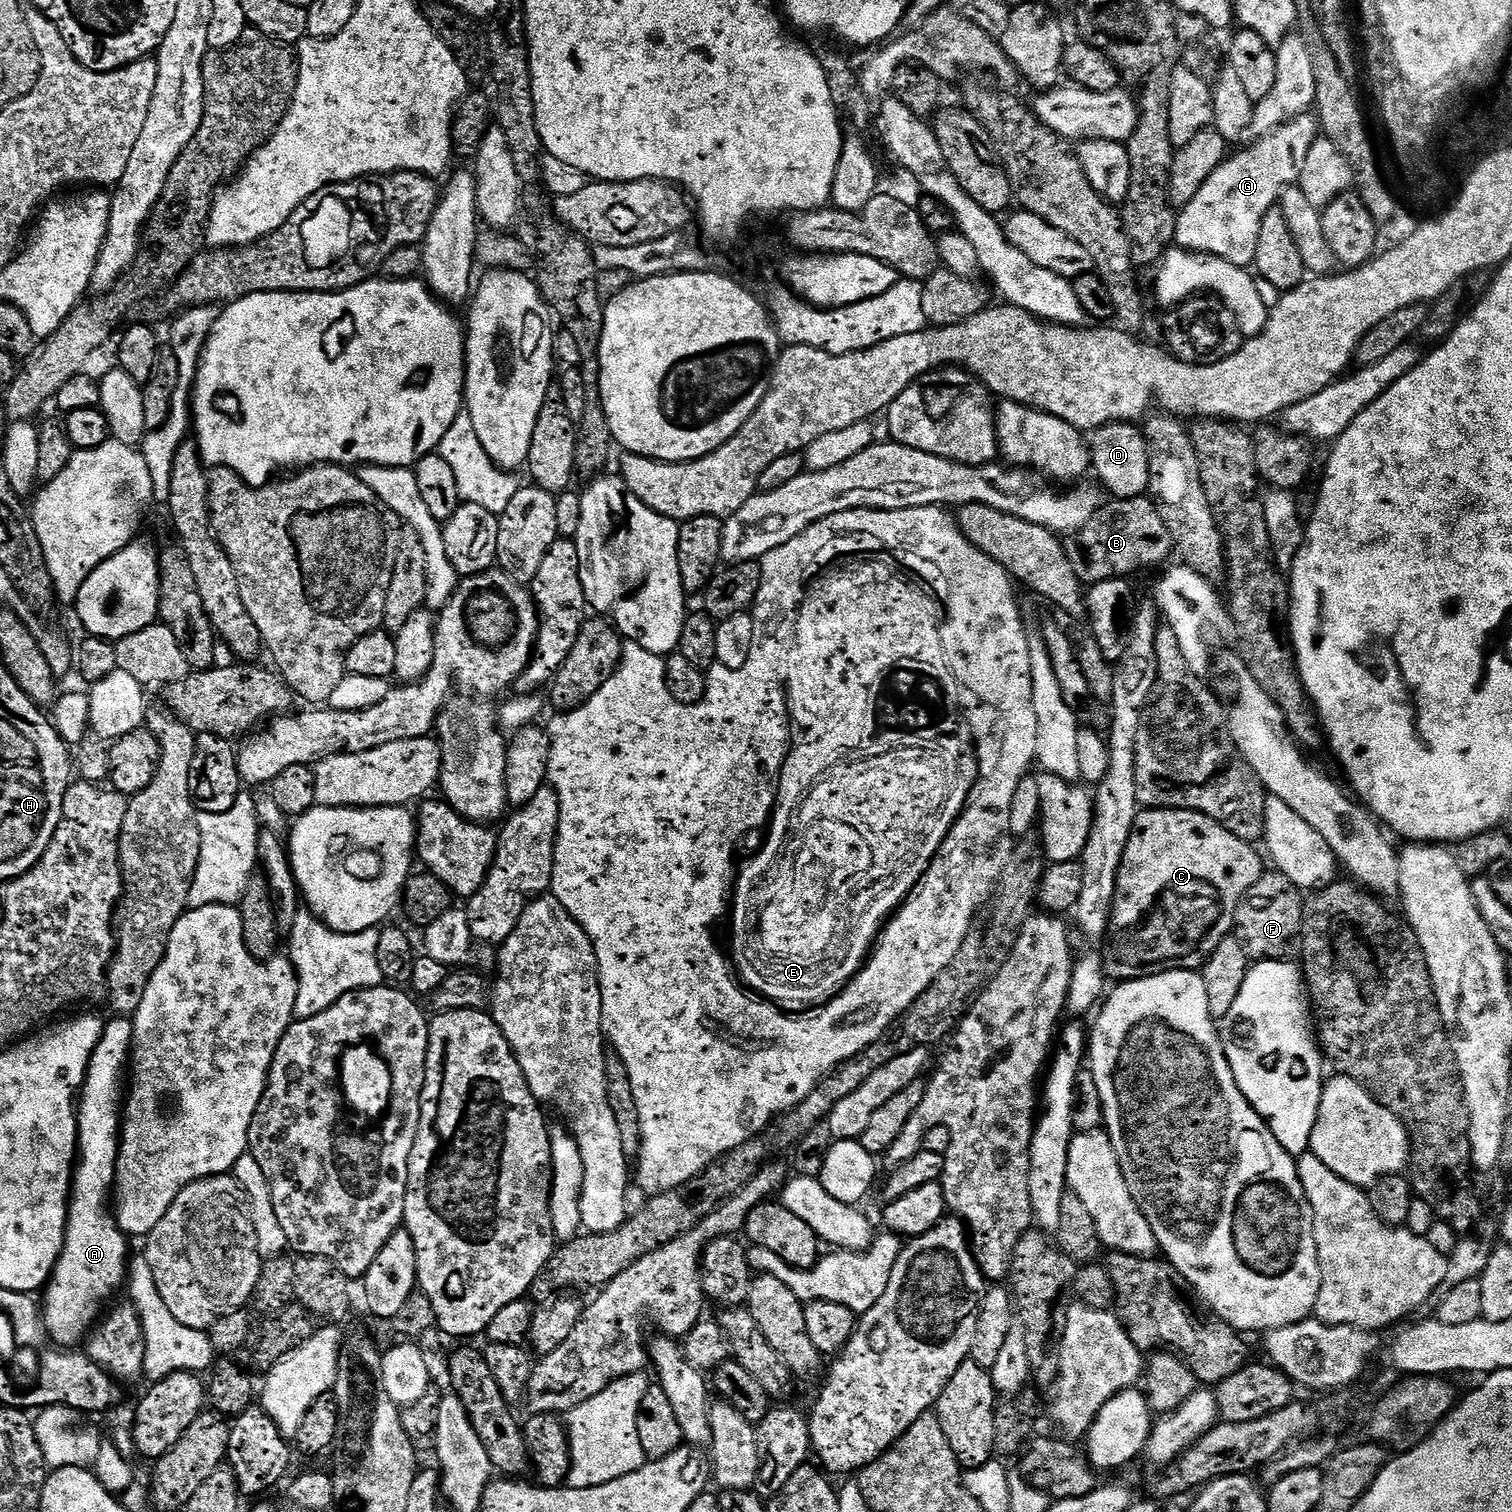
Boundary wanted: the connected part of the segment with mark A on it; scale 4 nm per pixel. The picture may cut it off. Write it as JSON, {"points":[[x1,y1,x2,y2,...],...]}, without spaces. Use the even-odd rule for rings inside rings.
{"points":[[112,1018,104,1025,104,1033,98,1046,92,1051,88,1063,88,1074,78,1100,78,1123,80,1143,78,1163,72,1178,72,1195,68,1201,68,1225,64,1235,64,1249,58,1258,52,1279,43,1289,42,1315,49,1337,60,1346,76,1346,89,1335,90,1329,101,1319,104,1303,115,1294,116,1288,125,1287,129,1275,129,1237,116,1223,110,1201,114,1196,116,1182,116,1156,120,1153,122,1135,122,1101,126,1096,126,1069,130,1064,132,1050,132,1021,128,1018]]}

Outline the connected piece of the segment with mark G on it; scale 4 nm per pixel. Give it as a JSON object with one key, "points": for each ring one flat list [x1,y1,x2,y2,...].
{"points":[[1307,112,1270,133,1266,142,1261,143,1264,144,1261,148,1253,152,1240,152,1237,156,1229,155,1220,163,1218,170,1206,178,1206,186,1202,186,1202,190,1198,190,1198,194,1194,194,1194,198,1190,198,1190,202,1179,209,1175,247,1184,248,1188,252,1207,252,1209,256,1221,256,1240,268,1255,265,1262,220,1272,208,1277,207,1284,189,1299,183,1306,156,1319,136,1319,119]]}

